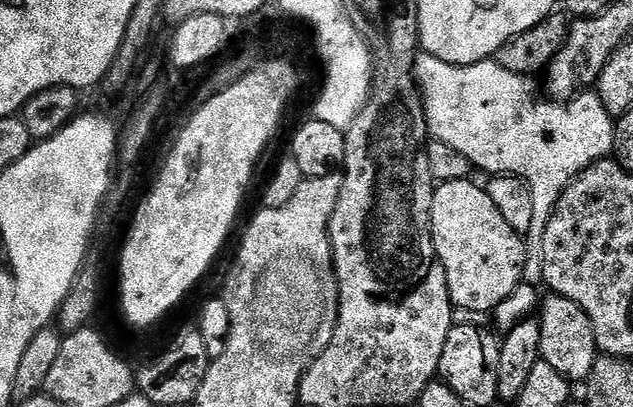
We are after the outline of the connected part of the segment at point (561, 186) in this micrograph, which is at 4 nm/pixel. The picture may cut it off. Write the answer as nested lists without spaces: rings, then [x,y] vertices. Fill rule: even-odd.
[[[422,52],[414,59],[414,77],[422,95],[426,125],[437,141],[449,144],[451,148],[456,148],[456,152],[468,156],[475,171],[483,170],[486,176],[511,174],[524,183],[528,192],[532,192],[532,228],[524,236],[527,260],[522,269],[522,281],[527,287],[539,285],[542,264],[538,257],[542,253],[544,228],[570,181],[592,164],[613,155],[615,119],[594,92],[575,94],[573,98],[565,100],[541,102],[530,95],[531,79],[527,75],[500,68],[497,60],[477,62],[471,66],[453,66]]]

